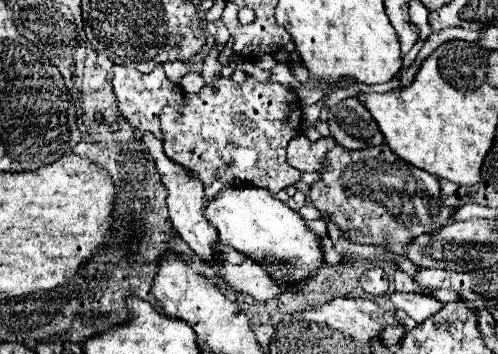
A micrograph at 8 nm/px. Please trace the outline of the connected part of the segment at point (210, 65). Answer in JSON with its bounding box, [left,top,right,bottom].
[201,48,221,84]

